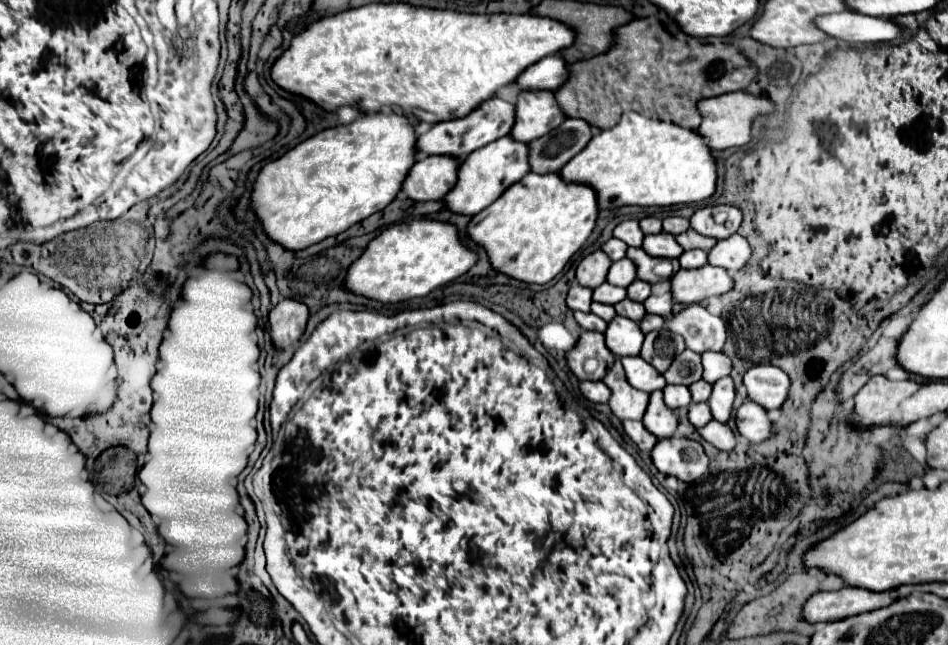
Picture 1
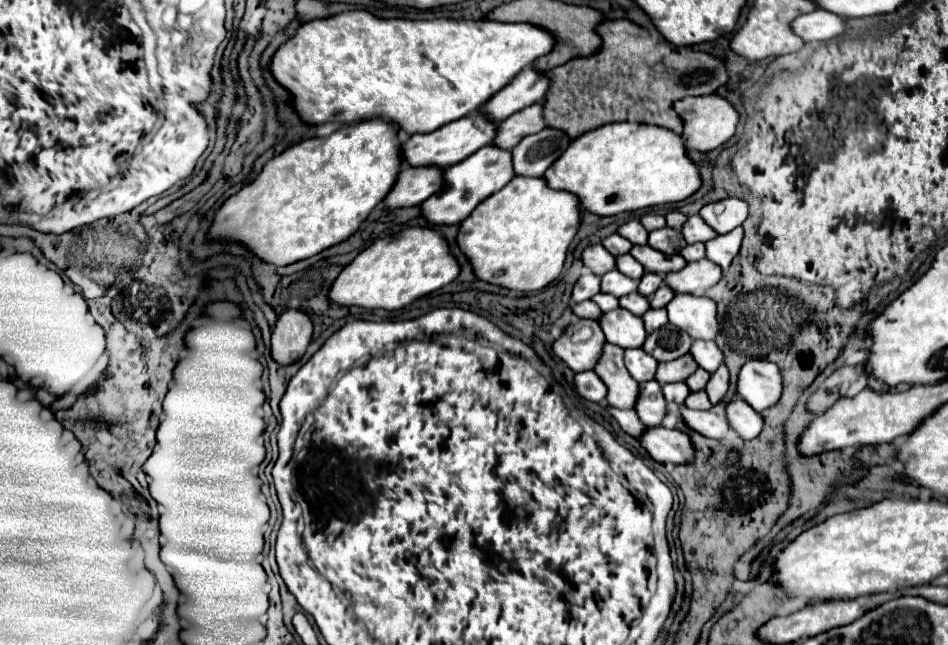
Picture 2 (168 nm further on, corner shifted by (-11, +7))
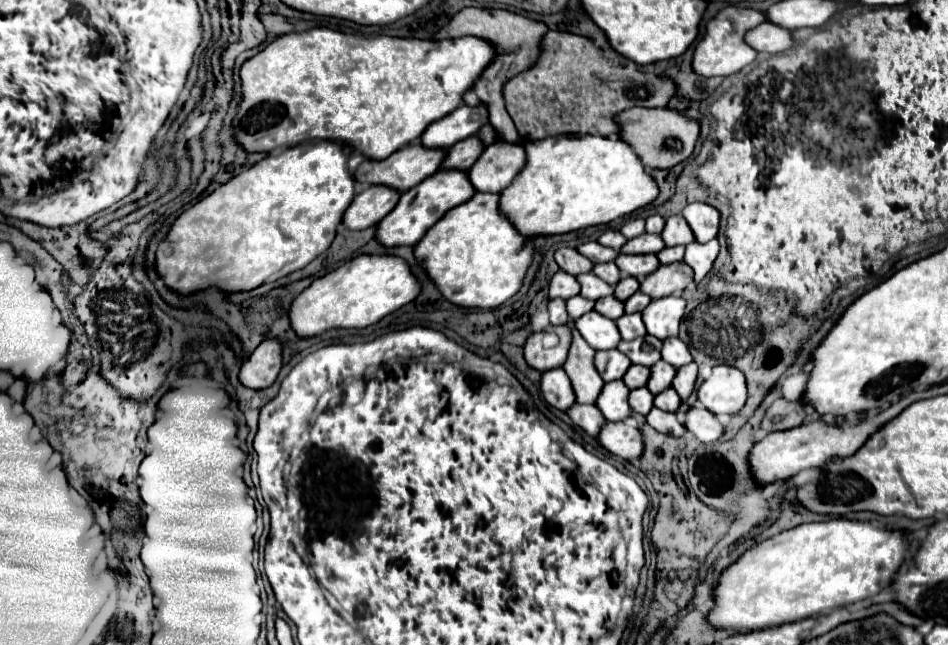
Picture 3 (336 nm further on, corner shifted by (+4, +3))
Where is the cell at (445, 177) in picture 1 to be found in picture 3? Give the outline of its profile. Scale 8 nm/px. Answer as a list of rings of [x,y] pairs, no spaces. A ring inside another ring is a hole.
[[[365,186],[357,192],[355,200],[343,216],[343,224],[349,230],[363,230],[379,224],[399,202],[401,192],[389,190],[389,186]]]

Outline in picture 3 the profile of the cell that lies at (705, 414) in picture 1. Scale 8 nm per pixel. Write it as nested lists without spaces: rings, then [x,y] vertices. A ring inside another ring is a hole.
[[[669,388],[669,390],[663,390],[661,394],[655,396],[655,406],[665,412],[677,412],[681,406],[681,398],[673,388]]]

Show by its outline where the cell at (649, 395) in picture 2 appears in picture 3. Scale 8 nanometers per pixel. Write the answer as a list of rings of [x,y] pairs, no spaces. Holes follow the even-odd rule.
[[[621,380],[603,386],[601,396],[597,398],[597,408],[609,422],[623,422],[633,414],[633,410],[629,410],[629,392],[631,390]]]

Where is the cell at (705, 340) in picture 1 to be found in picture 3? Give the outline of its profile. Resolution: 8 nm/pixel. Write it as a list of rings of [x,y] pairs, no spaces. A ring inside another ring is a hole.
[[[665,296],[659,300],[651,300],[651,304],[645,308],[643,322],[651,336],[665,340],[671,336],[679,336],[679,324],[683,314],[685,300],[679,296]]]

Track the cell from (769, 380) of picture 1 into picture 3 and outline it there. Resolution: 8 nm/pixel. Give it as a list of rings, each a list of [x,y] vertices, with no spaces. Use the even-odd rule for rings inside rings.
[[[721,364],[713,368],[711,378],[707,378],[697,390],[699,402],[715,414],[737,414],[747,402],[747,382],[741,370]]]

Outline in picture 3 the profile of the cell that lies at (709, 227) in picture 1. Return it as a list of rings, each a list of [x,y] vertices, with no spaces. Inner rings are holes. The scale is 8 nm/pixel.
[[[689,204],[683,210],[683,218],[691,226],[697,242],[709,242],[719,232],[721,212],[709,204]]]

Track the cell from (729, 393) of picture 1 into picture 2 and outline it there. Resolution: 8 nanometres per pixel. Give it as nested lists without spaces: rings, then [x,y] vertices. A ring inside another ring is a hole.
[[[720,366],[716,372],[712,372],[704,390],[706,390],[710,402],[718,404],[722,400],[722,396],[726,394],[726,390],[728,390],[728,368]]]

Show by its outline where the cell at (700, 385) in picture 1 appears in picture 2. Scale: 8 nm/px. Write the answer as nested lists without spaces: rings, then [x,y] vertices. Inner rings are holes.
[[[700,368],[686,378],[686,386],[690,390],[704,390],[704,382],[708,382],[708,372],[700,370]]]

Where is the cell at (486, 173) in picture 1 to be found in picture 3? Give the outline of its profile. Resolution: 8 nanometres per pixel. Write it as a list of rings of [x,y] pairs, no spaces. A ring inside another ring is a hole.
[[[441,168],[437,170],[437,174],[425,178],[425,182],[413,186],[413,190],[401,194],[401,202],[377,224],[377,240],[385,246],[417,244],[419,238],[423,238],[423,234],[447,214],[447,210],[467,202],[469,198],[473,198],[473,194],[475,192],[473,184],[469,182],[469,172]]]

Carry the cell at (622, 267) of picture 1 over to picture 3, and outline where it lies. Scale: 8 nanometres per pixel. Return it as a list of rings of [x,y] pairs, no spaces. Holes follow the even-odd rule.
[[[605,262],[605,264],[595,264],[593,266],[593,274],[597,274],[601,280],[605,280],[607,284],[615,286],[621,280],[621,272],[617,270],[615,262]]]

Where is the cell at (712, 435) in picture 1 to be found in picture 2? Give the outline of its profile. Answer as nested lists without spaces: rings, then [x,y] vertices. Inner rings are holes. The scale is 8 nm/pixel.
[[[680,406],[680,414],[682,420],[688,428],[692,428],[694,432],[706,436],[706,438],[724,438],[724,434],[730,430],[728,422],[724,422],[724,416],[718,416],[714,412],[704,412],[704,410],[690,410],[686,406]]]

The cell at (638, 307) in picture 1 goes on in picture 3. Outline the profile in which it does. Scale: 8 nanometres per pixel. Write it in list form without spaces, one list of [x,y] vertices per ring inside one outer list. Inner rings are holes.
[[[605,296],[605,298],[599,298],[599,300],[595,302],[595,310],[597,310],[599,314],[611,318],[611,320],[621,318],[621,316],[625,314],[623,308],[625,308],[625,304],[623,304],[619,298],[615,298],[615,296]]]

